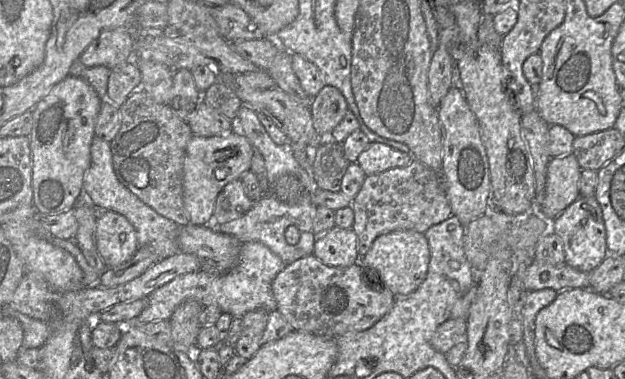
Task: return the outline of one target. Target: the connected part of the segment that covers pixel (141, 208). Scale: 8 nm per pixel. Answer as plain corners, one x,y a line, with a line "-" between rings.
94,135
90,153
91,163
83,177
83,194
87,200
99,211
115,211
126,217
135,229
138,247
153,247
158,256
158,260
178,253
179,249
176,238
180,226
159,215
154,209
142,202
120,183
114,172
110,143

